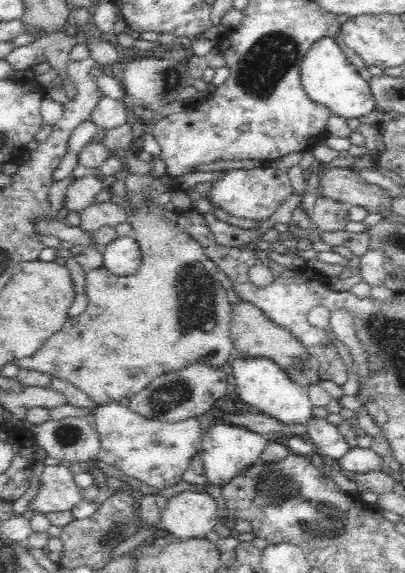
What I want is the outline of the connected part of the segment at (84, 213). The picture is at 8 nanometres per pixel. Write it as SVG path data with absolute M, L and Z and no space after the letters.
M100 201L88 205L81 210L81 221L79 227L89 233L94 233L102 226L118 226L127 223L128 214L124 209L111 201L102 203Z

